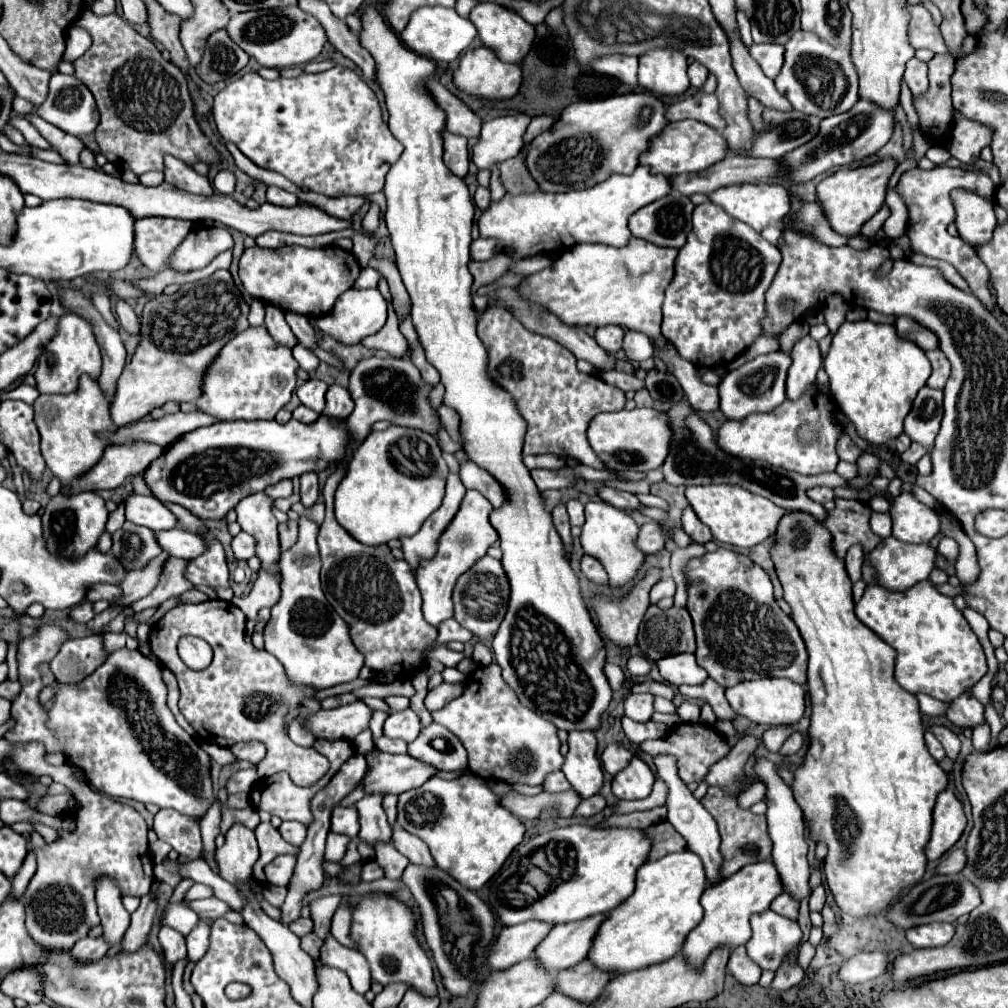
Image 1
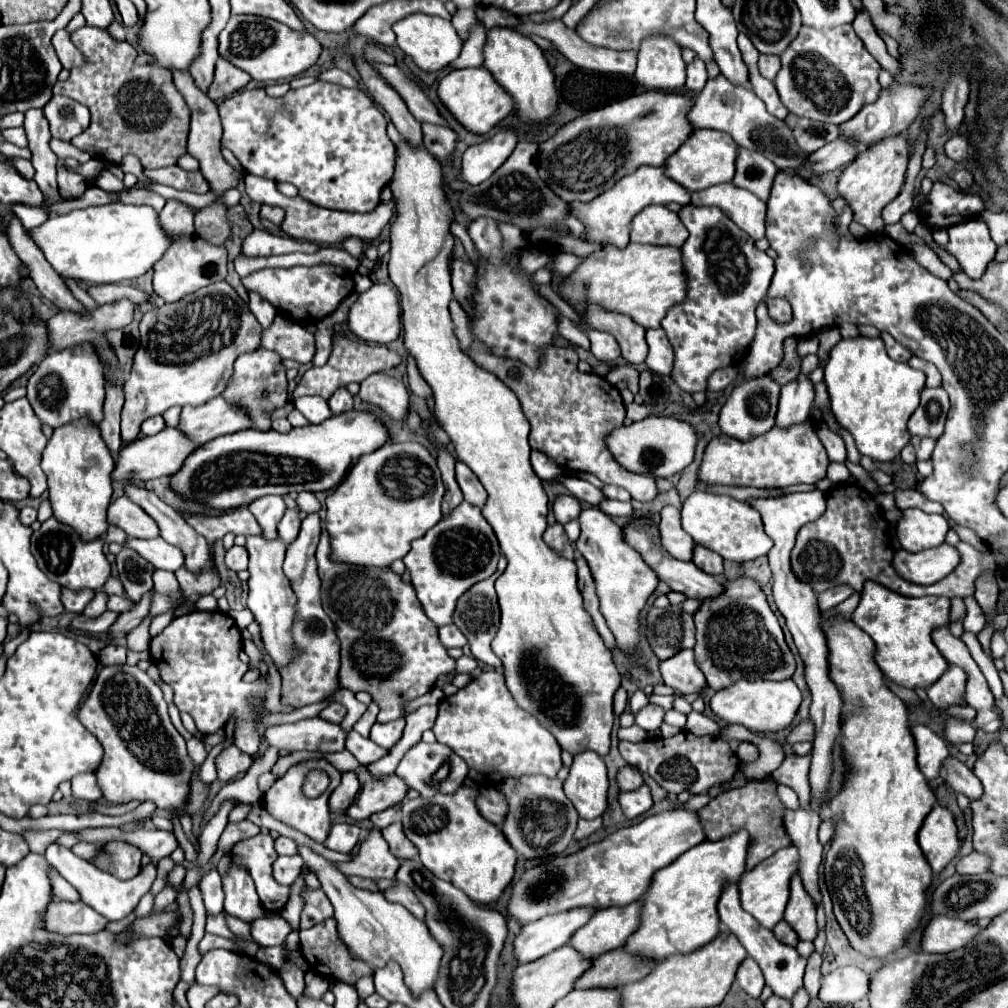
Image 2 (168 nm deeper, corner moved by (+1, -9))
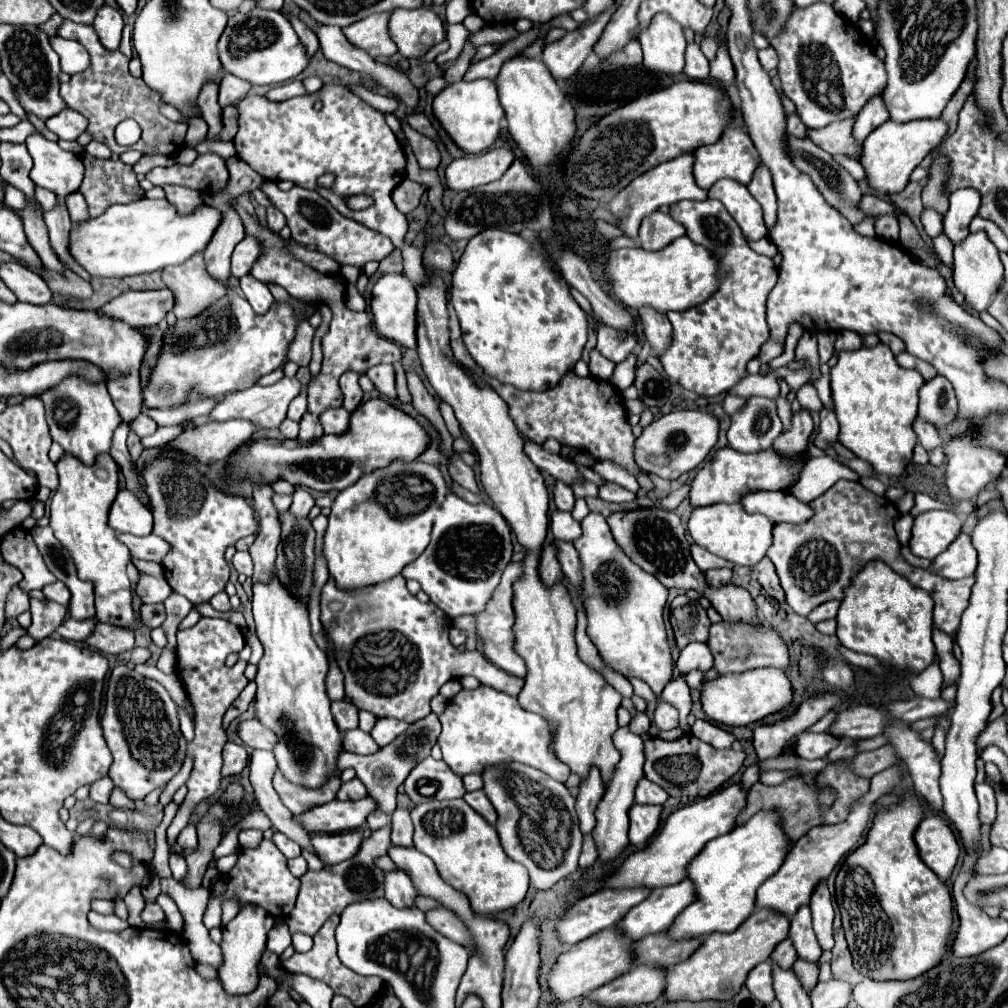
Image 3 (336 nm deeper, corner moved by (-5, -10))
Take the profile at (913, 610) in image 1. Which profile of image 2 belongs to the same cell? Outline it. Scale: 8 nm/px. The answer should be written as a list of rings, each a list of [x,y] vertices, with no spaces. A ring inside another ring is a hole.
[[[868,581],[868,583],[864,583],[864,589],[860,593],[860,603],[858,603],[856,611],[852,613],[852,621],[874,639],[876,665],[894,683],[898,683],[902,687],[908,687],[908,689],[916,689],[916,687],[926,689],[936,679],[940,679],[940,675],[946,671],[948,663],[940,655],[936,645],[932,643],[930,633],[934,631],[934,627],[950,623],[950,599],[946,599],[946,597],[902,597],[900,593],[890,591],[880,583]]]

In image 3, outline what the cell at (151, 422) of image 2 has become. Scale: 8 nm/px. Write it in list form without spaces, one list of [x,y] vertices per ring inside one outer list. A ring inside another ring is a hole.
[[[140,414],[138,418],[134,418],[134,420],[130,422],[130,430],[134,430],[140,438],[154,434],[156,428],[158,428],[158,424],[156,424],[150,416],[146,416],[146,414]]]

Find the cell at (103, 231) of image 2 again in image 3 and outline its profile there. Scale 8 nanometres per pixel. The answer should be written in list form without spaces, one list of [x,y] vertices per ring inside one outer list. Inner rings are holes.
[[[134,200],[128,204],[114,204],[110,206],[102,216],[88,218],[80,224],[74,224],[70,230],[70,256],[94,278],[124,278],[124,276],[136,276],[146,272],[164,270],[166,266],[178,266],[184,264],[194,252],[200,252],[210,242],[214,230],[220,224],[220,212],[202,206],[198,212],[190,216],[176,214],[174,206],[168,200]]]

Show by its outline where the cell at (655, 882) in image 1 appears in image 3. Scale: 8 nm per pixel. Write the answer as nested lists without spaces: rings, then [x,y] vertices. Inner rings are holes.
[[[758,812],[746,824],[736,826],[730,834],[710,840],[706,848],[686,866],[686,878],[690,878],[696,890],[696,900],[688,904],[666,930],[670,940],[704,938],[714,932],[734,932],[754,912],[758,886],[778,870],[788,850],[790,844],[780,828],[780,816],[776,812]]]

